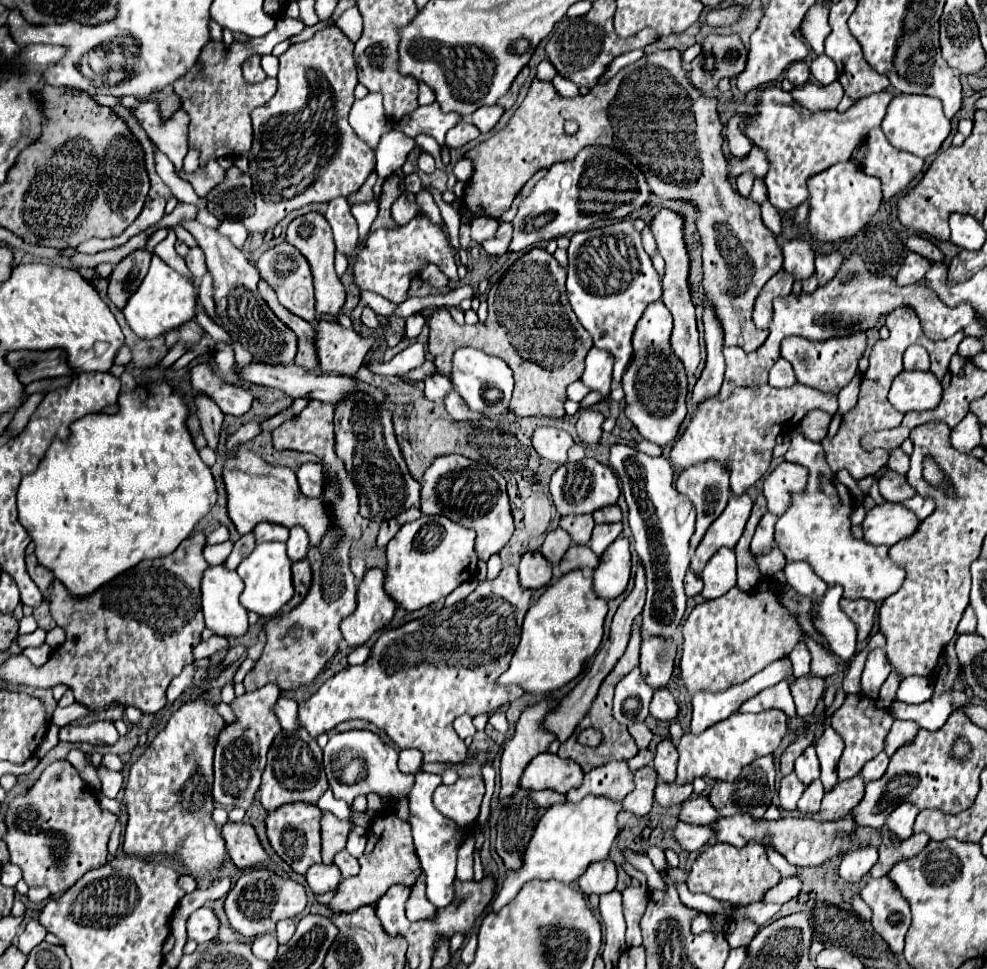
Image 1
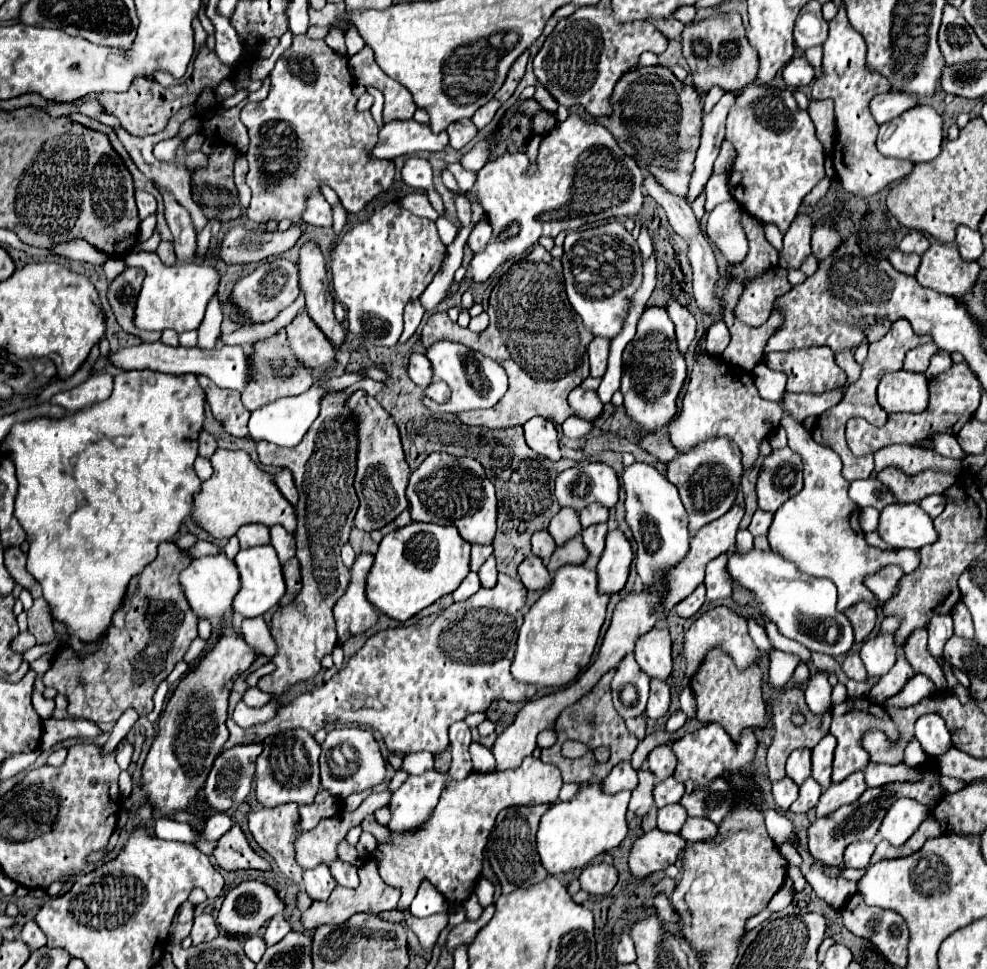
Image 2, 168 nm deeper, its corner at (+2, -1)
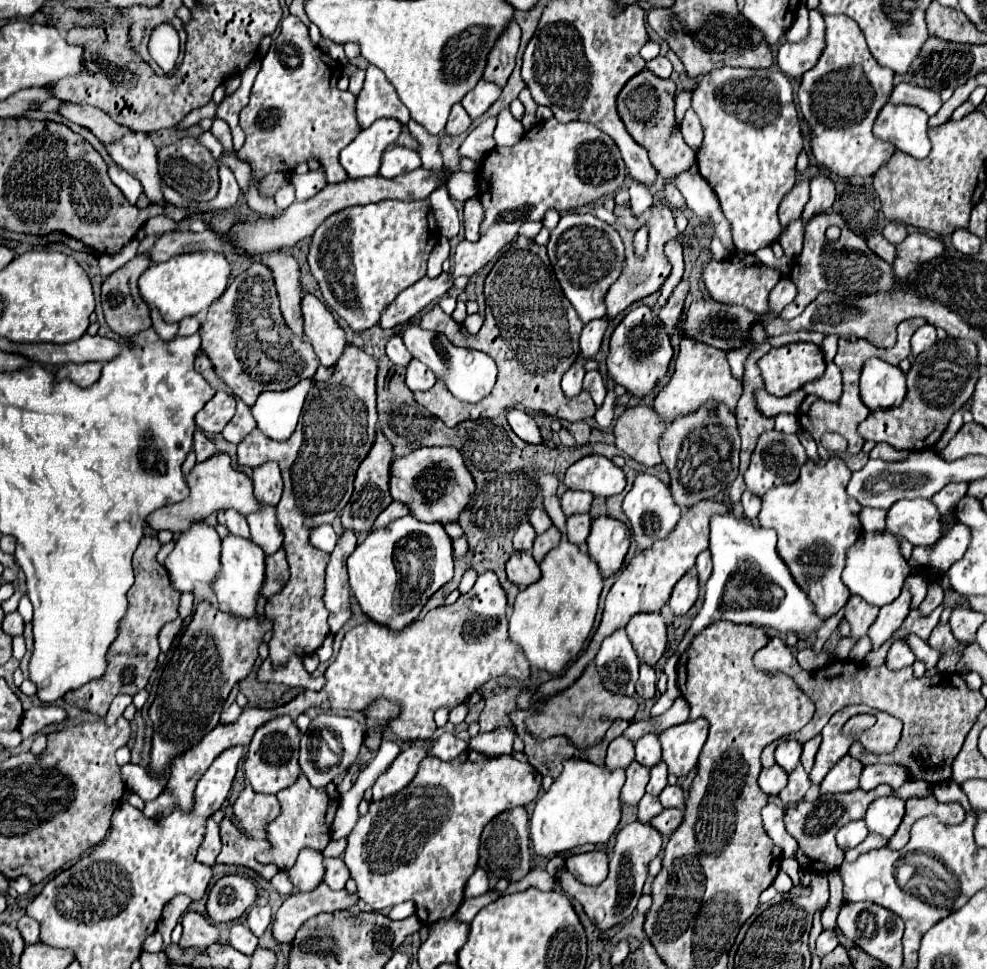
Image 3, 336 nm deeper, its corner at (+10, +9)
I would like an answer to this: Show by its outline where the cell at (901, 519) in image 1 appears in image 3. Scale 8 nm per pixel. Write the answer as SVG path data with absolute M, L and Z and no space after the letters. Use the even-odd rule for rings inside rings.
M925 498L899 500L887 512L885 530L909 540L913 546L933 546L943 536L941 512Z

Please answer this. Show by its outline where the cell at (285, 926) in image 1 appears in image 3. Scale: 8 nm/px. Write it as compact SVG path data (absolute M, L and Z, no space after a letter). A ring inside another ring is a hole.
M253 904L247 912L247 924L255 936L261 936L271 924L271 908L267 904Z

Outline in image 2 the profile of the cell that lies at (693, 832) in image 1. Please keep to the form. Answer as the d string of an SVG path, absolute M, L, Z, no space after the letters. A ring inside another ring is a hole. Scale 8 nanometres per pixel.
M651 830L647 834L643 834L641 838L637 838L637 842L633 844L633 850L631 850L631 858L629 858L629 872L635 876L635 878L645 878L657 870L665 870L669 864L675 864L677 858L681 856L681 852L685 850L687 842L683 840L683 836L679 834L667 834L663 830Z

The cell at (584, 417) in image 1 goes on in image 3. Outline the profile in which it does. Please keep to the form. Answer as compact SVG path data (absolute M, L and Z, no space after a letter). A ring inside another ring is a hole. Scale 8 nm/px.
M577 358L573 362L573 366L567 370L567 374L563 376L563 382L561 382L561 388L567 396L575 396L581 392L581 384L583 384L583 376L585 376L585 370L583 370L583 360Z

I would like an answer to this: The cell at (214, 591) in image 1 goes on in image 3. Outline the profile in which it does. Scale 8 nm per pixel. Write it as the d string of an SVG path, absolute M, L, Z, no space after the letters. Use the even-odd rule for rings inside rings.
M203 520L195 522L189 528L189 532L181 534L175 540L173 552L165 558L165 568L169 572L173 588L179 590L179 592L193 592L195 582L211 584L211 580L215 580L215 576L219 574L219 568L221 568L221 564L219 564L219 550L221 550L221 546L219 544L221 544L219 534L215 532L215 528L211 528Z

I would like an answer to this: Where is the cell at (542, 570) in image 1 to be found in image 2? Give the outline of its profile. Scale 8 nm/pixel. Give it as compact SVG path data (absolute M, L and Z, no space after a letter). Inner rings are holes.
M529 556L527 560L523 560L523 564L519 566L519 578L527 590L543 590L551 582L551 576L543 560L535 556Z

